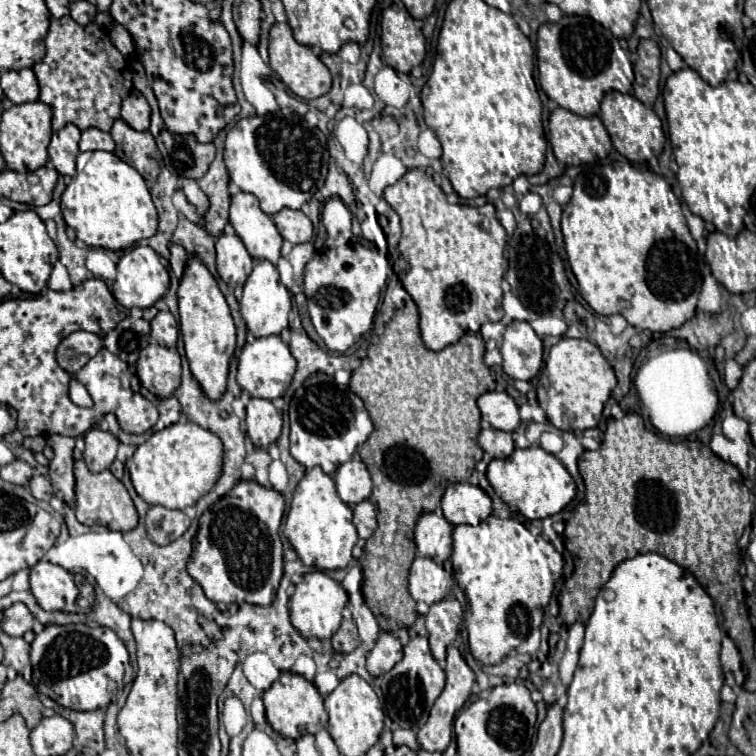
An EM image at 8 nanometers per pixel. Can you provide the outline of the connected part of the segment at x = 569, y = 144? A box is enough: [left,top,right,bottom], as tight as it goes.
[550,109,612,167]

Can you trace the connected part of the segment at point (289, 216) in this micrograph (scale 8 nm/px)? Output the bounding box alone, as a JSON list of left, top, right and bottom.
[274,209,314,245]

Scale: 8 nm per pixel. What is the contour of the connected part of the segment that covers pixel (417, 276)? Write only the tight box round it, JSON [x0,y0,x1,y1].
[384,169,508,351]

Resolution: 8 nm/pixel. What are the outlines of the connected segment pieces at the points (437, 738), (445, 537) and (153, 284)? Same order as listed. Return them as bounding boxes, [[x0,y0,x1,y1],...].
[[418,645,476,751],[414,511,454,565],[114,245,170,309]]

